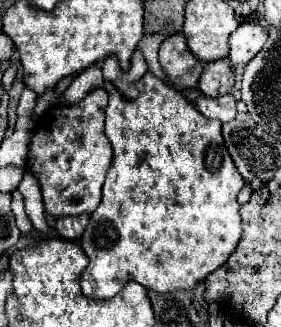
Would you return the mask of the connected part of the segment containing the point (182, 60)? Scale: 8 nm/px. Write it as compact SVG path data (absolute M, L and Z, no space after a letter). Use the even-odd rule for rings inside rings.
M175 33L161 43L159 63L173 87L197 89L203 63L197 57L193 57L193 53L187 49L185 37L181 33Z

